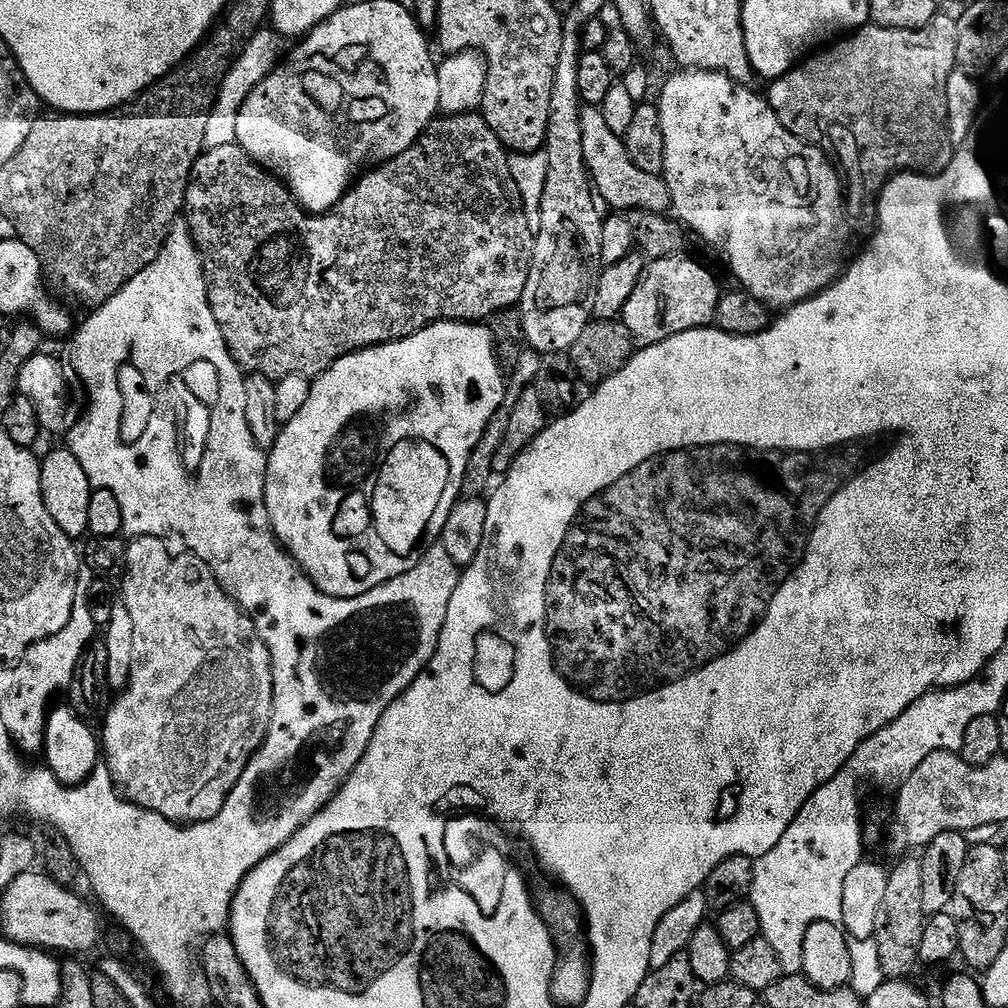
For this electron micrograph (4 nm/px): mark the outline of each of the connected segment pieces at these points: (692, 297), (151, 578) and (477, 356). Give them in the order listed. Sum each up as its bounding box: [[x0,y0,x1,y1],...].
[[620,254,722,347],[102,551,272,824],[264,320,506,599]]

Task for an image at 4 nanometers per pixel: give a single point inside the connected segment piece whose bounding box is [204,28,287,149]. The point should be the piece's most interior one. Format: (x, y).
(258, 58)

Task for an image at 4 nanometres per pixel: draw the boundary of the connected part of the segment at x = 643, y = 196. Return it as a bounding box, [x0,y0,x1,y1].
[580,106,670,213]

